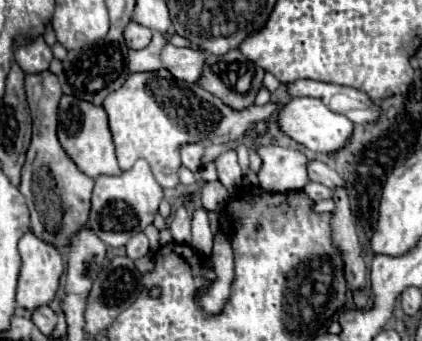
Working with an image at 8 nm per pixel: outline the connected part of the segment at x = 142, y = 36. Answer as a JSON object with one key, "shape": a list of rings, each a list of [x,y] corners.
{"shape":[[[129,22],[127,24],[127,30],[123,32],[123,36],[125,36],[125,42],[127,42],[129,48],[141,50],[141,48],[145,48],[151,42],[153,32],[149,28],[137,24],[137,22]]]}

